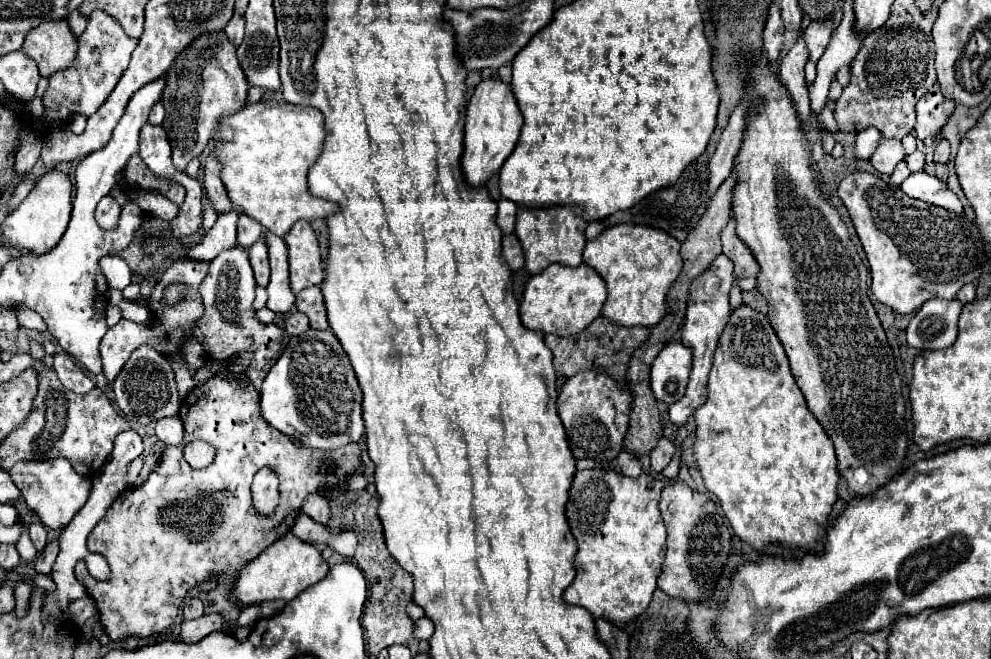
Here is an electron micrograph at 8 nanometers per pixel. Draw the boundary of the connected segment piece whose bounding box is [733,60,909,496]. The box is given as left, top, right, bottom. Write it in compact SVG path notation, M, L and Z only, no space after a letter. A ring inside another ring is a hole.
M759 60L753 66L751 78L751 84L767 102L749 116L743 148L735 162L735 172L739 176L733 192L737 234L747 242L761 266L757 290L769 302L767 316L785 346L791 372L807 398L809 410L835 444L839 472L855 496L867 496L903 470L909 434L901 378L895 372L893 350L885 338L875 308L867 298L867 268L863 266L855 244L849 240L847 226L837 210L819 196L817 172L811 168L811 150L805 132L801 130L801 122L797 122L795 110L789 108L789 98L785 98L781 82L769 74L767 60Z

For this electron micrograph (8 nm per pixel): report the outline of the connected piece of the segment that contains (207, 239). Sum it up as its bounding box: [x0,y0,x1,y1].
[187,208,239,260]

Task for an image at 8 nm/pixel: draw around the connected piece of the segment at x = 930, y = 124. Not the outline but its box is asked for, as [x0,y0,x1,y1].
[915,84,955,140]

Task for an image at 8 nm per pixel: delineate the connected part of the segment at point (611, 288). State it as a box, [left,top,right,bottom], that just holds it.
[583,224,681,326]

